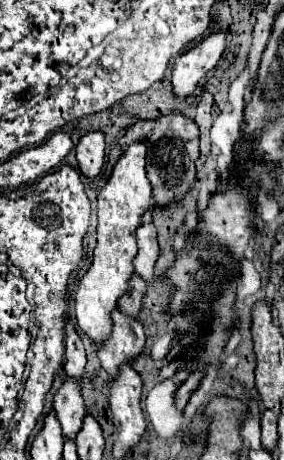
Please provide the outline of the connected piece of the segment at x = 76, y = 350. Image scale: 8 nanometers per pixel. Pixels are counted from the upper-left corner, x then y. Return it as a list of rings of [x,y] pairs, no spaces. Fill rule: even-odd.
[[[66,323],[64,327],[64,333],[66,333],[66,351],[64,351],[64,371],[70,375],[70,377],[82,377],[84,373],[84,365],[86,365],[86,355],[84,355],[84,345],[76,333],[76,327],[74,323]]]

